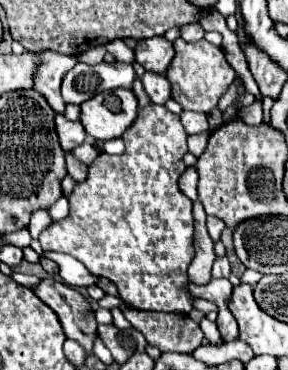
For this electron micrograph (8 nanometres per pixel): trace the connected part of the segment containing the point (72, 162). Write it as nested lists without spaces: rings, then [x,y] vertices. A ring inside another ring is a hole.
[[[67,153],[67,173],[79,183],[79,181],[85,181],[87,167],[83,163],[79,163],[71,153]]]

